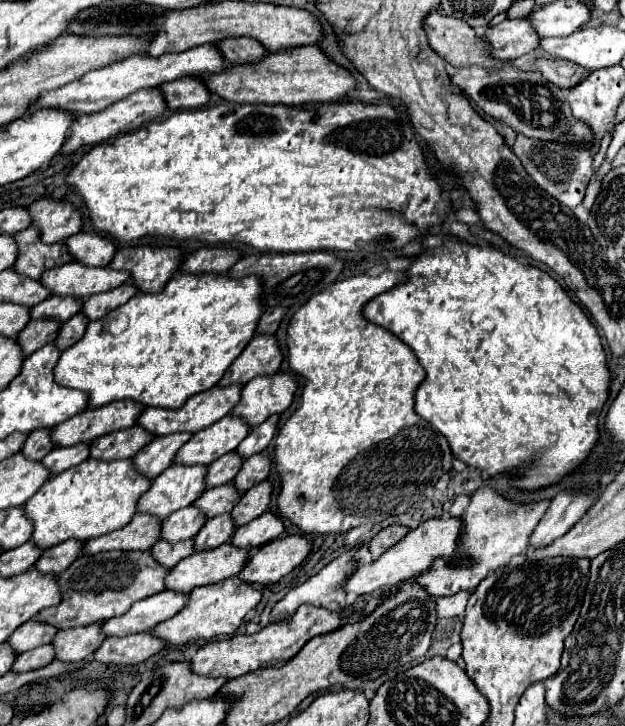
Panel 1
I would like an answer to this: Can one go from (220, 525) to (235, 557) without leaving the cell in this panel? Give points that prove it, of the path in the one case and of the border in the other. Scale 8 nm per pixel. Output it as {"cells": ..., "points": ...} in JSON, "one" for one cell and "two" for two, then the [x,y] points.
{"cells":"two","points":[[195,552],[208,549],[215,549],[216,547],[222,545],[222,543],[231,540]]}

